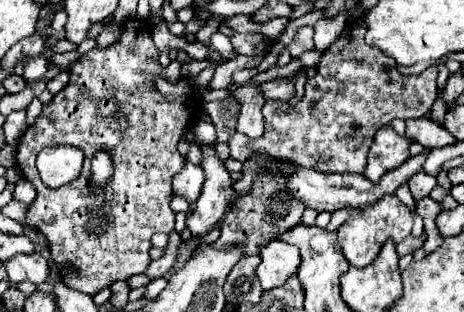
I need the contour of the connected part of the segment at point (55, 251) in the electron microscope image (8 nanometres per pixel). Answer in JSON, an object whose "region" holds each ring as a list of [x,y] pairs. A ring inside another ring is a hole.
{"region":[[[131,20],[119,42],[111,44],[109,48],[93,48],[91,52],[83,54],[77,62],[71,66],[71,80],[69,84],[49,102],[43,106],[43,112],[37,116],[37,120],[25,130],[25,134],[19,140],[17,146],[17,166],[21,168],[23,176],[37,188],[37,198],[29,206],[27,212],[27,224],[35,226],[49,242],[49,250],[53,254],[55,264],[73,264],[79,268],[79,276],[65,276],[65,284],[77,288],[83,294],[97,294],[99,290],[119,282],[129,280],[135,274],[143,274],[151,262],[149,250],[151,250],[151,236],[155,232],[169,234],[175,224],[175,212],[169,208],[171,202],[171,180],[173,176],[185,166],[185,158],[179,154],[177,144],[181,140],[181,132],[185,126],[189,126],[193,118],[193,108],[197,106],[195,100],[185,102],[173,102],[169,104],[161,92],[157,92],[155,82],[161,74],[161,64],[157,60],[159,52],[153,44],[151,32],[147,26],[139,20]],[[57,144],[71,144],[75,148],[81,148],[85,152],[85,166],[91,164],[91,158],[95,152],[105,150],[113,158],[115,172],[111,180],[105,184],[103,192],[85,192],[85,166],[77,180],[61,186],[59,190],[47,188],[37,172],[35,158],[41,148],[57,146]],[[97,208],[107,208],[109,212],[99,218]],[[99,218],[99,220],[97,220]],[[97,220],[97,228],[89,228],[91,222]]]}

